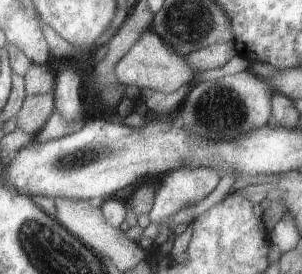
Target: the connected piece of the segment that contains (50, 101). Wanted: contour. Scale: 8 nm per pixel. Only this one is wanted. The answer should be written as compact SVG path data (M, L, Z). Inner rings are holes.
M54 91L27 96L17 114L17 128L34 137L56 109Z

